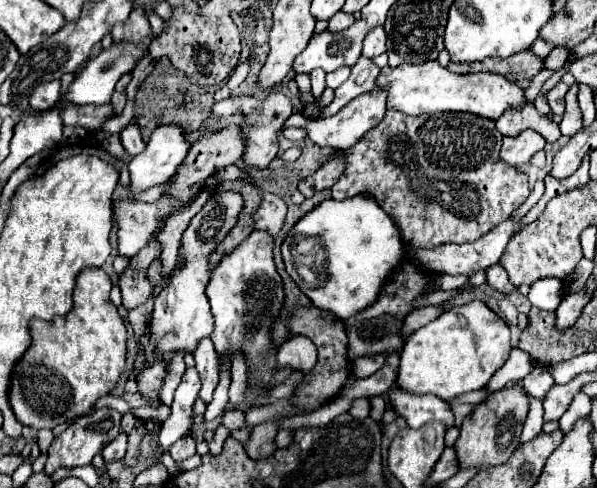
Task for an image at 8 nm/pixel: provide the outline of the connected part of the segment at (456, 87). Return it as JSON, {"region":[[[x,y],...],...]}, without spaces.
{"region":[[[436,60],[434,62],[424,62],[420,66],[416,66],[416,64],[402,64],[402,66],[396,66],[396,68],[384,66],[380,70],[380,76],[378,76],[378,86],[386,88],[390,92],[390,96],[388,96],[388,108],[400,110],[400,112],[410,114],[410,116],[432,114],[432,112],[470,112],[470,114],[486,116],[490,120],[498,120],[504,110],[508,110],[508,108],[520,110],[520,108],[526,106],[524,88],[520,84],[516,84],[514,80],[508,80],[502,74],[490,74],[490,72],[454,74],[454,72],[442,68]]]}

